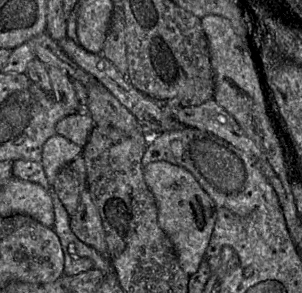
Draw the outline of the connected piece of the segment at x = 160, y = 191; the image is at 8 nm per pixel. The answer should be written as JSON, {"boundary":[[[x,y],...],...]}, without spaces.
{"boundary":[[[166,161],[152,162],[143,168],[143,177],[156,201],[158,225],[172,243],[181,269],[190,276],[205,257],[216,221],[215,203],[181,166]]]}

